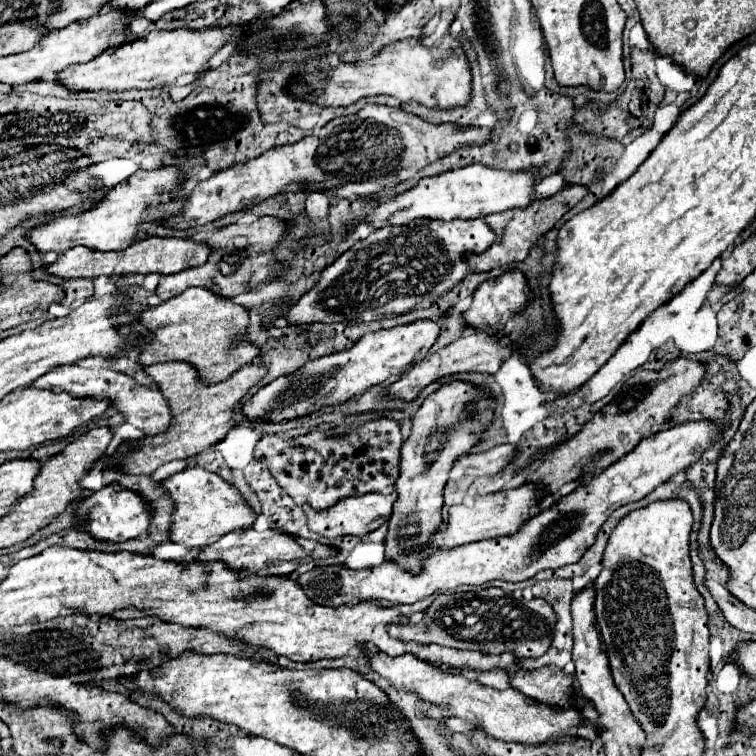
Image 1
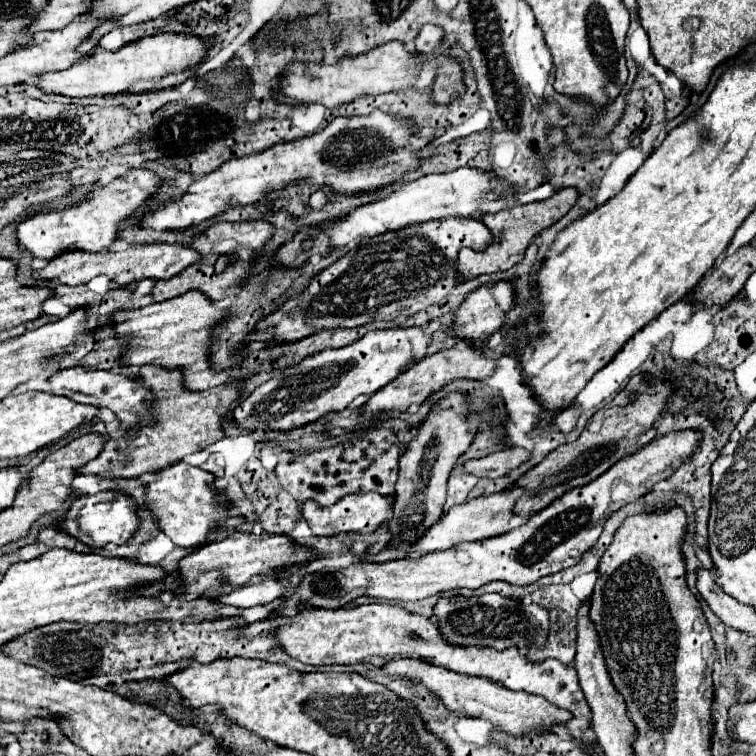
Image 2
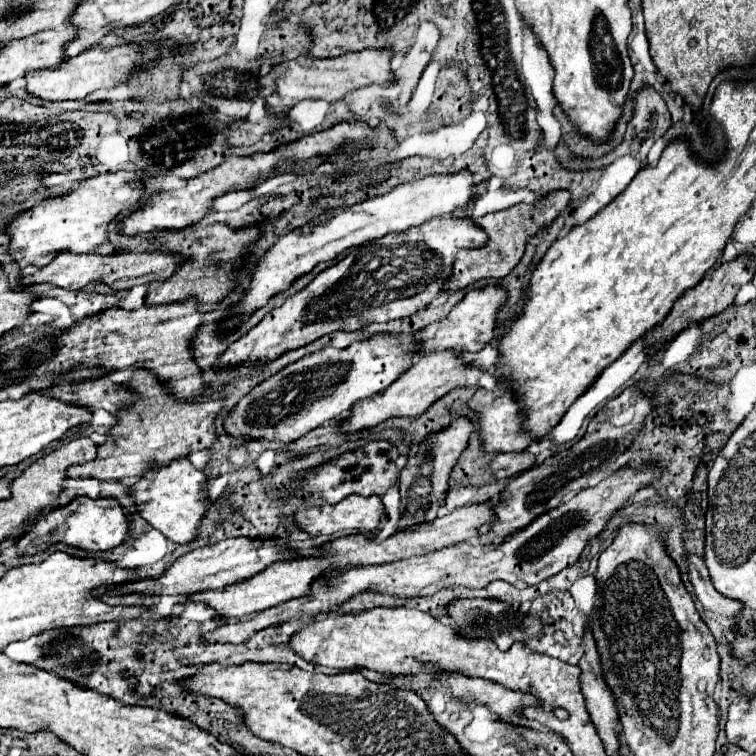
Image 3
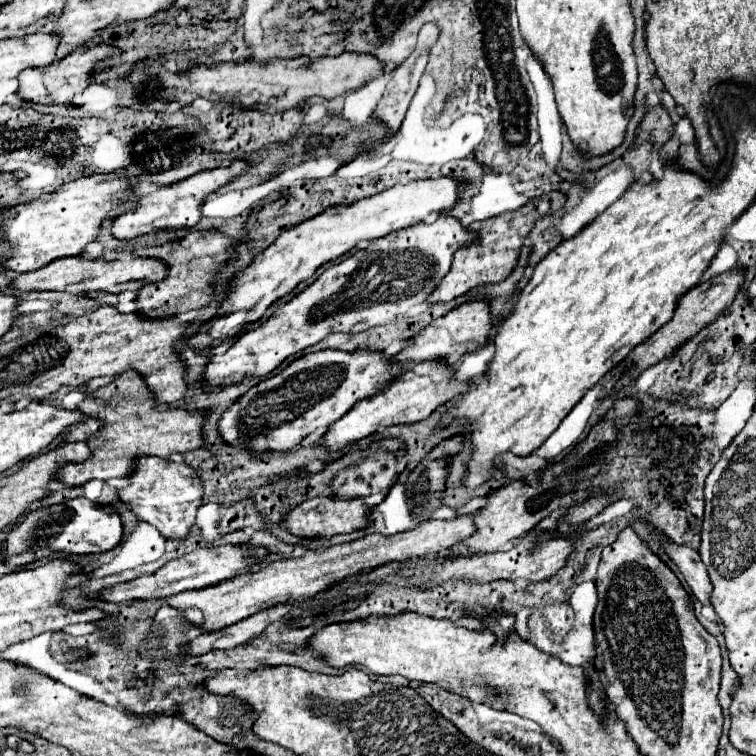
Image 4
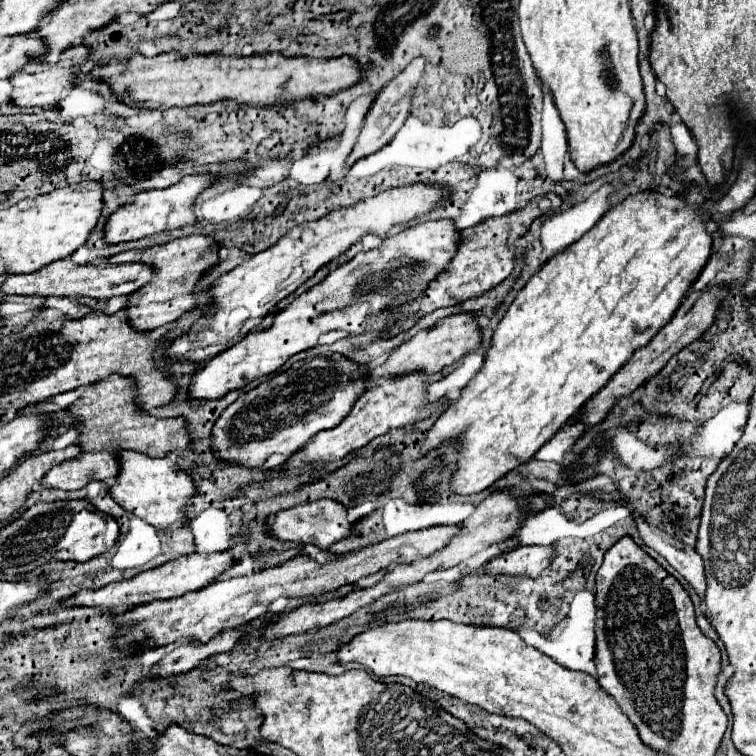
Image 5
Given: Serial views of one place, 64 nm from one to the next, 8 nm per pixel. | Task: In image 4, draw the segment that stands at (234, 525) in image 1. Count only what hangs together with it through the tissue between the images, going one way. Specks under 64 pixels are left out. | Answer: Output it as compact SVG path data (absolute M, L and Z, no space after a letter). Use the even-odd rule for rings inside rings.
M140 458L134 474L130 476L130 486L118 490L118 496L140 520L156 526L164 538L182 540L188 536L188 530L196 520L196 512L202 506L204 486L198 472L184 462Z

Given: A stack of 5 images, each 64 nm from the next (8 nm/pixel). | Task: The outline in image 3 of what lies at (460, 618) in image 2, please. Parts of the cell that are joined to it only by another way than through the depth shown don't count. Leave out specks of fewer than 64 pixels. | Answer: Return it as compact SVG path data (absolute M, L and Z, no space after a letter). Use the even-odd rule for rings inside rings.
M476 598L476 600L452 600L446 606L446 616L452 622L452 628L460 632L460 636L468 640L480 640L488 638L494 640L500 650L508 650L514 642L526 644L532 638L542 636L544 632L544 622L536 614L522 614L518 608L514 608L508 602L496 600L496 598Z

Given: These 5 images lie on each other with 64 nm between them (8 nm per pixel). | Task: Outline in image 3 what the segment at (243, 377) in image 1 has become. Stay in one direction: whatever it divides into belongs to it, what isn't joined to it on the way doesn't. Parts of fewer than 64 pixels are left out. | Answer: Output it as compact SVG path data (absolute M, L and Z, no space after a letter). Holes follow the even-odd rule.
M140 368L128 382L140 394L136 404L128 406L126 412L118 416L116 426L108 432L108 440L98 446L98 456L84 464L68 470L68 478L98 478L98 480L122 480L128 476L140 478L150 468L170 464L174 458L188 456L192 450L210 448L218 434L214 432L214 418L222 410L226 398L208 396L202 402L178 400L166 384L162 384L154 372Z

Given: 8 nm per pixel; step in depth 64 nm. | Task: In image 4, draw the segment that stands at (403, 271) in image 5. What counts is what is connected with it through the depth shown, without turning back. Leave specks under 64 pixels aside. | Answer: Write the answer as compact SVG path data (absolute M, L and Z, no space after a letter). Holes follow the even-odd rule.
M438 216L432 224L420 222L416 226L406 228L406 230L392 232L380 240L374 240L368 248L358 250L352 256L348 256L346 260L342 260L340 264L330 266L324 274L318 276L316 282L312 282L308 288L304 288L300 294L296 294L286 306L278 308L270 318L266 318L262 326L258 326L256 330L248 330L224 354L214 356L202 374L204 384L208 388L216 388L216 386L238 384L246 374L266 376L282 360L320 342L322 338L326 338L332 332L354 334L360 330L368 330L372 326L390 324L398 316L408 314L408 310L414 308L416 304L424 304L428 300L428 296L436 290L436 284L440 284L444 274L448 274L454 252L458 248L474 244L476 240L478 240L478 236L474 232L470 232L466 226L462 226L460 220L454 216Z

